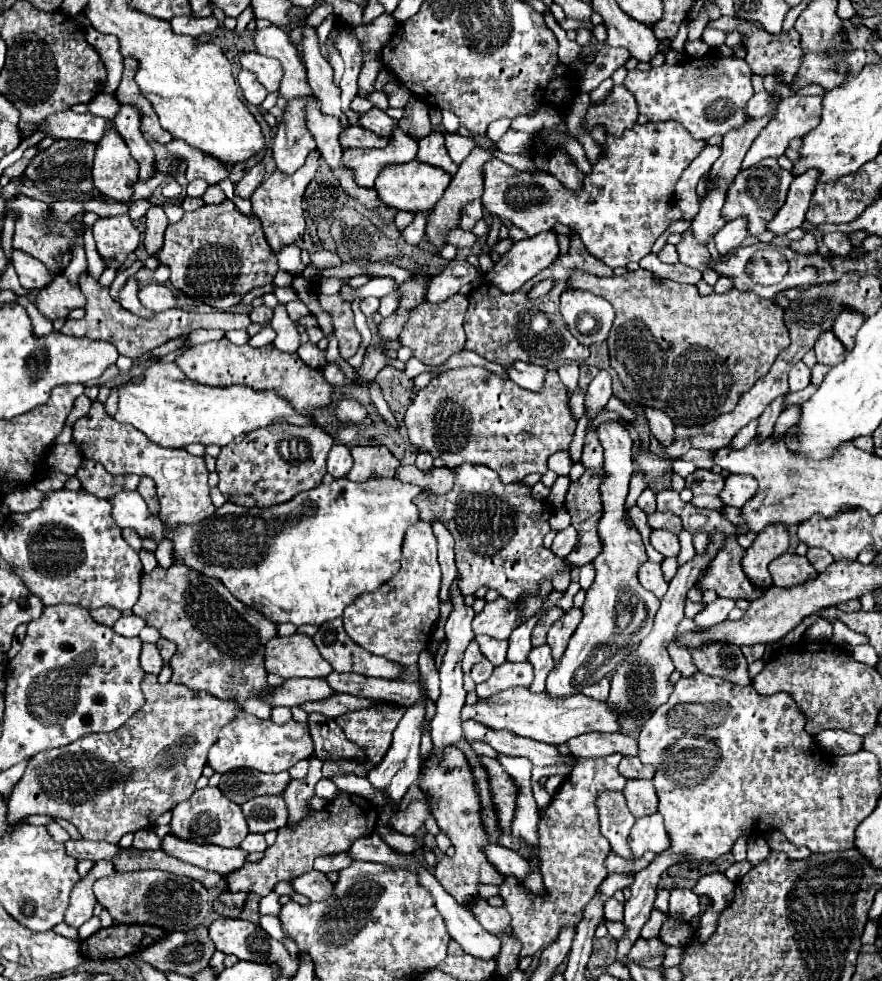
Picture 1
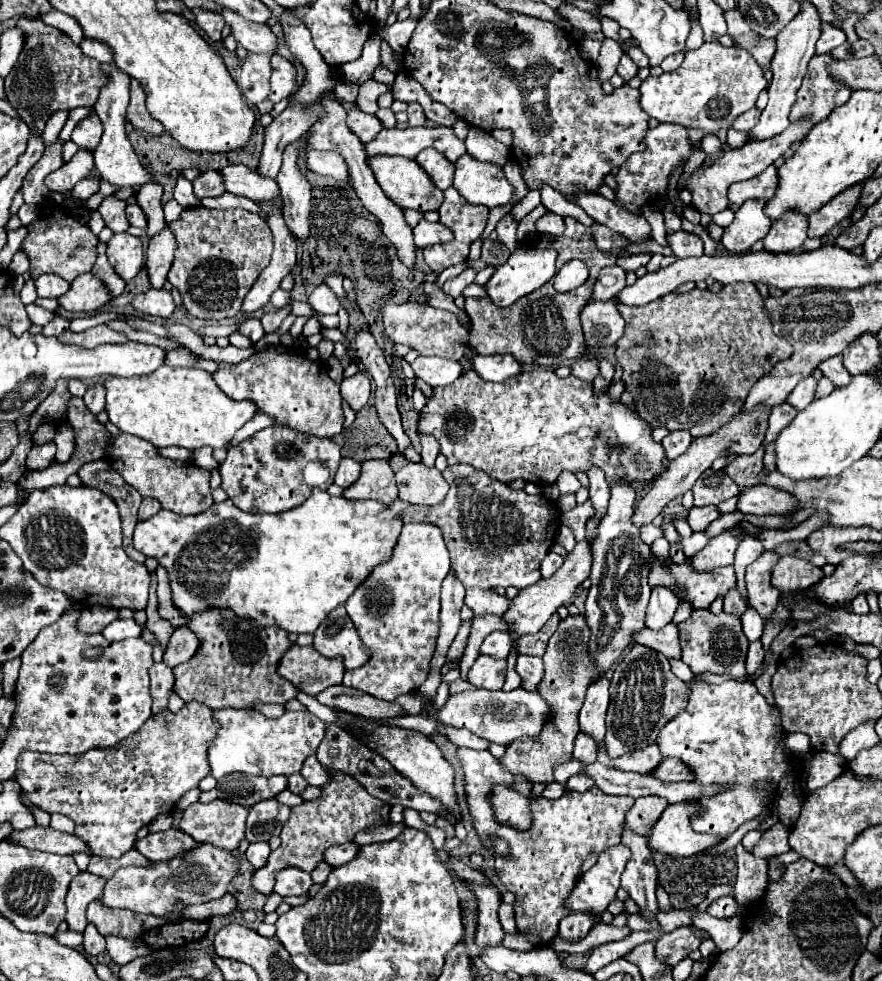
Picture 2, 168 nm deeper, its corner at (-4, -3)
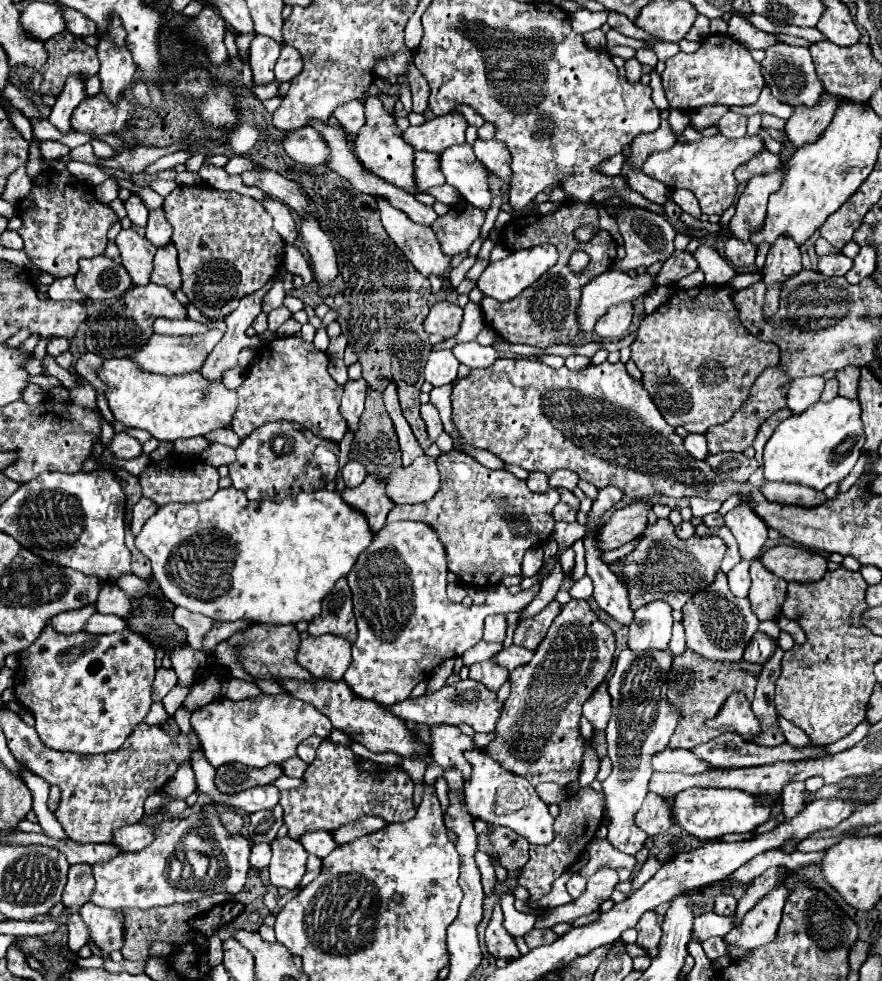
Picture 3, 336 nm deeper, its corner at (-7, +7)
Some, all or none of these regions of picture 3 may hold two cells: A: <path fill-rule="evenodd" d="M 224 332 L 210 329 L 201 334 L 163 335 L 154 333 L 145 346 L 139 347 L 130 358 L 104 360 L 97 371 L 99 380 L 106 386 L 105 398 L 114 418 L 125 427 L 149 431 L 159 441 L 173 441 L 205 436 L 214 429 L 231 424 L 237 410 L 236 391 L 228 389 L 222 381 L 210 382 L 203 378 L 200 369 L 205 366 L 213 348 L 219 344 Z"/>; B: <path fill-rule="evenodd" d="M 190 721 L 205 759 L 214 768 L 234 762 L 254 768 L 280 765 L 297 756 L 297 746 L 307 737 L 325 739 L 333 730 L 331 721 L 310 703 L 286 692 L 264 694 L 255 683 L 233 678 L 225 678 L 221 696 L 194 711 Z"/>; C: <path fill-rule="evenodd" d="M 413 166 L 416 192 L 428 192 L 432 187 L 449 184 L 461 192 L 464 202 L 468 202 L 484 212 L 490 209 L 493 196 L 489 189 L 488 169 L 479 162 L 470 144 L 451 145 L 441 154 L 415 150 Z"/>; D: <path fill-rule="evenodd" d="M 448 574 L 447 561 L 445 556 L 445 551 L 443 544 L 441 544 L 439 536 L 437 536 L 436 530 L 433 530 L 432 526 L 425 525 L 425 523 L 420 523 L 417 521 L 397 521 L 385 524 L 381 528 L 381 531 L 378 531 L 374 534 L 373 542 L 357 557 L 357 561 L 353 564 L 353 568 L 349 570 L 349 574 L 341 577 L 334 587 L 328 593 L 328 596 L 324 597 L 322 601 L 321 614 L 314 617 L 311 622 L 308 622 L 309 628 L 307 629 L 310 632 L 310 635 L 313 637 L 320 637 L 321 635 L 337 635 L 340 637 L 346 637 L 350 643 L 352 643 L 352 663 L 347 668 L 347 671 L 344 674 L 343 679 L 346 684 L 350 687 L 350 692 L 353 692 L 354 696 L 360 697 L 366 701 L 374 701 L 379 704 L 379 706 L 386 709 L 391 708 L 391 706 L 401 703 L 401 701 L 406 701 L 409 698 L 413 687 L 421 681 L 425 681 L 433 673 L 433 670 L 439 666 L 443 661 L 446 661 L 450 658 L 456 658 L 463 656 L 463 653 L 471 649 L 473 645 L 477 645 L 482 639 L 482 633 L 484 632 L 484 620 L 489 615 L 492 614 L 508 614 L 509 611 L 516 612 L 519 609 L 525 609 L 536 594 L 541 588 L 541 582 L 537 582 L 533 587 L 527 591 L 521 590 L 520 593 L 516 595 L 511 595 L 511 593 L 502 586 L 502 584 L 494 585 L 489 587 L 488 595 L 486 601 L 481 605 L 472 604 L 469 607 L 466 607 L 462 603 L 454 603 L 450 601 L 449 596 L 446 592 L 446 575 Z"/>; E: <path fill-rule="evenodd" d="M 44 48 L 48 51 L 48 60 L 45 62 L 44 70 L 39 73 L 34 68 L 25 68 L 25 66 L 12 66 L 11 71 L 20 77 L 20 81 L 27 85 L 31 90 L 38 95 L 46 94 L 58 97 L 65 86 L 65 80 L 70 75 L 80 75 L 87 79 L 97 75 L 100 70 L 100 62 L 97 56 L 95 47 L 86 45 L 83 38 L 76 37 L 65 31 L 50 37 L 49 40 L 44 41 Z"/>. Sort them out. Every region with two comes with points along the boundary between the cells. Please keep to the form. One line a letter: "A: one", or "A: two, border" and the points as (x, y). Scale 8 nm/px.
A: two, border (129, 359), (146, 371), (159, 372), (166, 375), (199, 372)
B: two, border (261, 694), (241, 700), (230, 700), (221, 696)
C: two, border (438, 154), (440, 172), (444, 176), (446, 183)
D: two, border (346, 576), (345, 578), (351, 592), (353, 618), (357, 629), (356, 638), (353, 643)
E: one

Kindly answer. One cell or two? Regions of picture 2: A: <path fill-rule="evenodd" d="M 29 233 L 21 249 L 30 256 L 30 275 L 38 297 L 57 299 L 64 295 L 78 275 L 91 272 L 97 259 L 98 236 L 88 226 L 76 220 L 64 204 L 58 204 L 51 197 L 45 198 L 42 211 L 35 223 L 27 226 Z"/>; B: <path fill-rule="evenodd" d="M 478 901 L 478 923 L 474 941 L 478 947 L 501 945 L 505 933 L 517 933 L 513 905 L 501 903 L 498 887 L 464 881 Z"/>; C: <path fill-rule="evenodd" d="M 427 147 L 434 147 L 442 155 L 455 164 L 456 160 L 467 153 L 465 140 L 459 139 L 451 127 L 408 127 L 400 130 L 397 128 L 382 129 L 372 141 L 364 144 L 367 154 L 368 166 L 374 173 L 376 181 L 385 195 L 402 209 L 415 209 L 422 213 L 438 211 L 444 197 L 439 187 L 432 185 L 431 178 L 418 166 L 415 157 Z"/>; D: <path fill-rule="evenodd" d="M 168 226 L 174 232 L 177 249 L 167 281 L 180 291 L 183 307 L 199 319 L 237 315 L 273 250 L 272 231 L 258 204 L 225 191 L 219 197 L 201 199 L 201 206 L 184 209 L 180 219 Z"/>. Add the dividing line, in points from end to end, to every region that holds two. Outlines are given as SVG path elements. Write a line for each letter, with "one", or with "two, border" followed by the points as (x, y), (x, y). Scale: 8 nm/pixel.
A: two, border (32, 278), (42, 273), (53, 273), (70, 282)
B: two, border (500, 902), (497, 909), (497, 920), (505, 932)
C: two, border (369, 158), (376, 154), (387, 154), (414, 159)
D: two, border (201, 206), (225, 209), (240, 207), (260, 214)

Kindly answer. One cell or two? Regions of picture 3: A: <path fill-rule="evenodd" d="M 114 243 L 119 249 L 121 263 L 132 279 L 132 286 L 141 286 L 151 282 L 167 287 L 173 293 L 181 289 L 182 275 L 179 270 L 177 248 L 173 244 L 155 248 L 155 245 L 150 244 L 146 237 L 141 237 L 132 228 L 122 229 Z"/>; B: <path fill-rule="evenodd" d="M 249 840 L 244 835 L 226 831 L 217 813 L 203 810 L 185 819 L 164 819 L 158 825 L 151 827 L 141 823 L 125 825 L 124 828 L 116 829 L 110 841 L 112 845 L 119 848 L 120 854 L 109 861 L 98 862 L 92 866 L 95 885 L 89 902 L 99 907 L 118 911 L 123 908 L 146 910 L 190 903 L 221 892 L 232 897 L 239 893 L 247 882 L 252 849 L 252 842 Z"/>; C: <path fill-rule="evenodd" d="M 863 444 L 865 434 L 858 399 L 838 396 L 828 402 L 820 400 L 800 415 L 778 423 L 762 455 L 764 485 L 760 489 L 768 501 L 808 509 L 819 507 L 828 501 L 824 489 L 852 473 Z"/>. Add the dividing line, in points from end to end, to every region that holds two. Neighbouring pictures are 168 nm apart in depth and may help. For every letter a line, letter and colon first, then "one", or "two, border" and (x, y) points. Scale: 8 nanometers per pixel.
A: two, border (157, 248), (153, 258), (150, 281)
B: two, border (153, 826), (153, 837), (148, 844), (139, 850), (120, 853)
C: two, border (764, 482), (781, 481), (802, 484), (822, 492)

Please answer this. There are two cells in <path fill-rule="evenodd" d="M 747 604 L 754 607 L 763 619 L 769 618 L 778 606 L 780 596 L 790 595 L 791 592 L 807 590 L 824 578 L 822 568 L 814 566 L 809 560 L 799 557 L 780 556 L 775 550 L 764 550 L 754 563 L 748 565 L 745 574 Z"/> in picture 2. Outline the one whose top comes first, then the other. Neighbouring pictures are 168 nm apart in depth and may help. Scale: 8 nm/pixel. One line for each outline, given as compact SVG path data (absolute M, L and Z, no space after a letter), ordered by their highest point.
M764 550L746 569L747 604L754 607L763 619L773 614L780 596L783 596L783 593L773 587L771 582L772 569L780 557L775 550Z
M781 556L772 569L772 586L783 595L807 590L824 578L822 568L814 566L809 560L799 557Z

